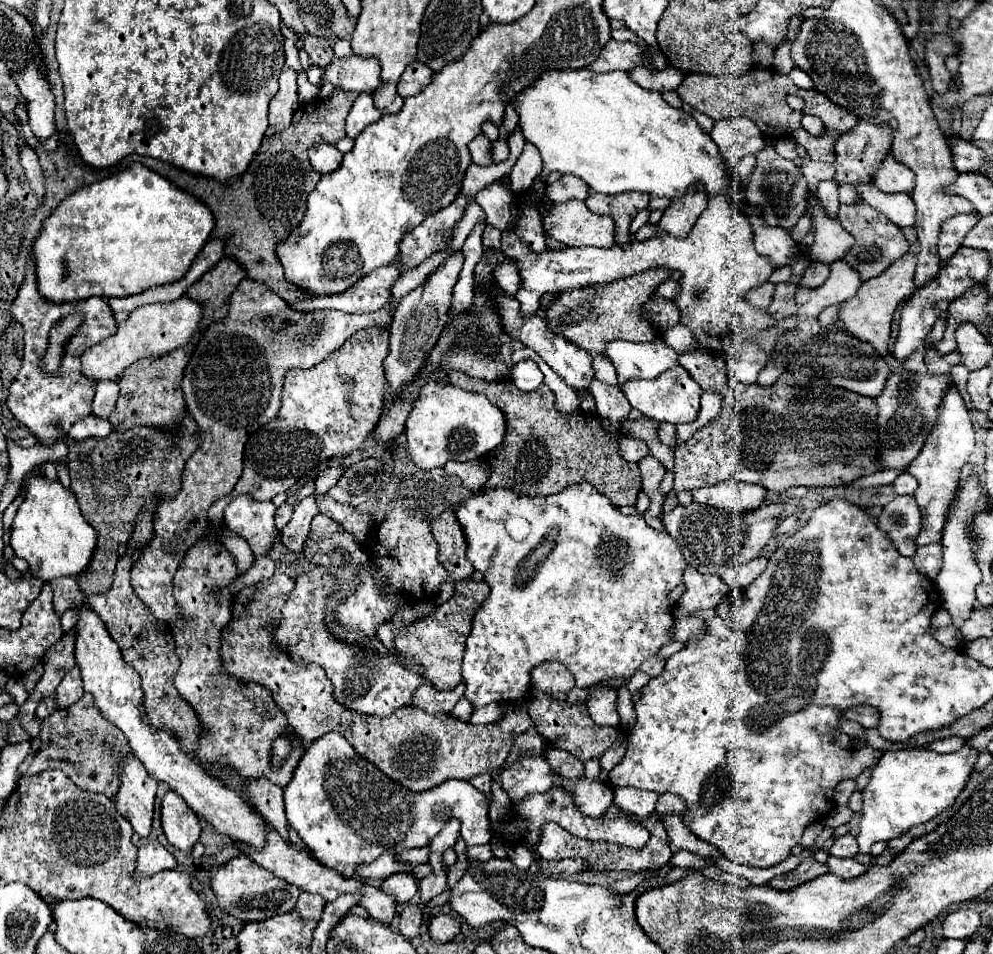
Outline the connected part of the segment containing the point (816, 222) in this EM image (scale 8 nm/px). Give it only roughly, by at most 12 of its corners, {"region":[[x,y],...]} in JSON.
{"region":[[815,195],[807,207],[813,217],[813,261],[831,265],[853,247],[837,219],[829,219]]}

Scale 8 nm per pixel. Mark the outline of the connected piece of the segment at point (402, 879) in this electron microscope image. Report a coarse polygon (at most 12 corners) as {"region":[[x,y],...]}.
{"region":[[409,873],[389,875],[381,889],[399,903],[417,895]]}

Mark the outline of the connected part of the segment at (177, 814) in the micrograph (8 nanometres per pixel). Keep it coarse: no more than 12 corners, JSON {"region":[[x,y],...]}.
{"region":[[175,791],[163,797],[161,827],[179,851],[199,841],[199,819]]}

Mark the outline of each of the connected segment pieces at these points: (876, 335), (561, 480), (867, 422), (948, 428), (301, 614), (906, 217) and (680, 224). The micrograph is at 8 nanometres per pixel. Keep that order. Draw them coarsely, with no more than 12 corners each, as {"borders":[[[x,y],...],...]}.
{"borders":[[[917,247],[839,309],[847,333],[881,355],[901,301],[915,291]],[[447,379],[507,421],[483,491],[545,497],[591,483],[635,505],[639,465],[595,413],[511,379]],[[729,387],[721,413],[675,449],[671,493],[739,479],[783,493],[877,471],[875,399]],[[951,385],[907,471],[923,529],[941,539],[961,467],[975,447],[969,411]],[[303,571],[275,639],[317,661],[335,699],[389,717],[423,677],[333,639],[323,623],[335,579]],[[855,183],[863,201],[895,225],[915,224],[909,194],[881,193],[873,183]],[[693,185],[657,223],[659,233],[687,237],[707,197]]]}

